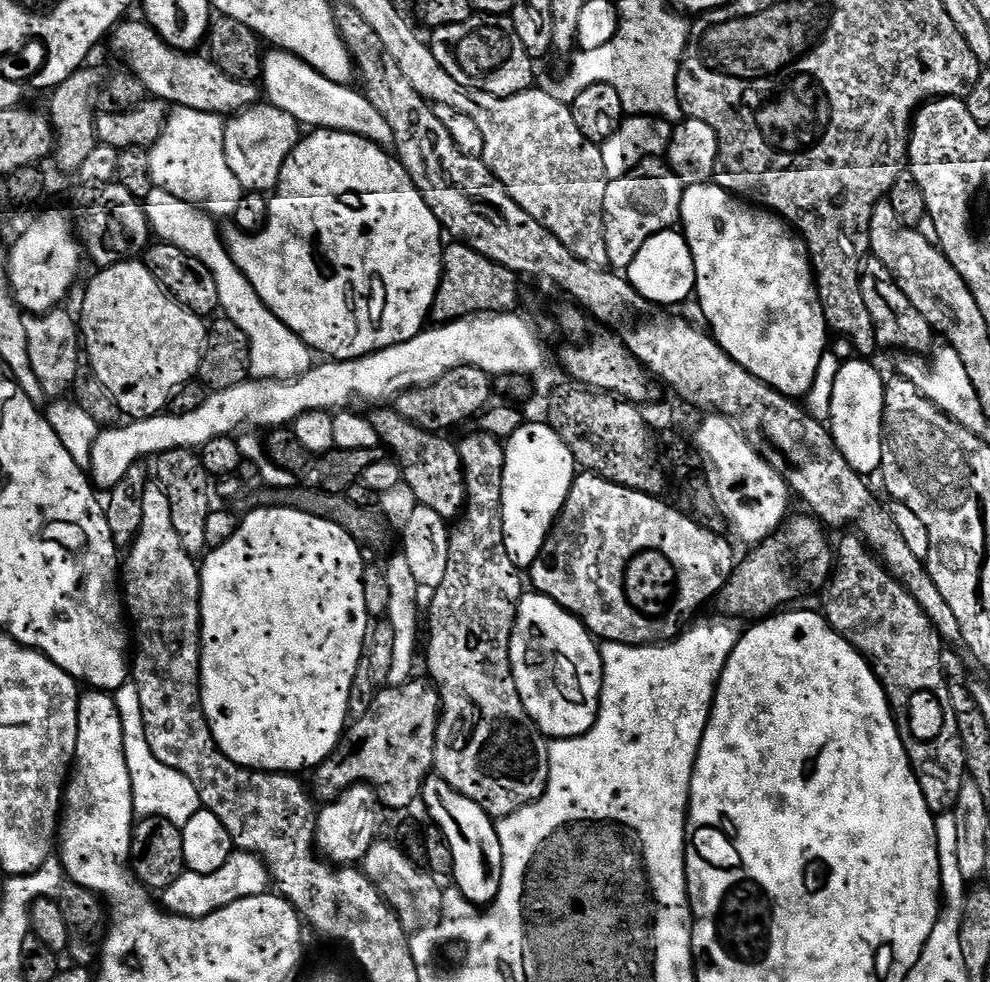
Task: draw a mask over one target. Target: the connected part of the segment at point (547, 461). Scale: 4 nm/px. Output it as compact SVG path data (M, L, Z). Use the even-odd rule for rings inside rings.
M526 422L504 444L504 473L502 474L502 530L506 554L521 570L531 569L546 538L552 532L572 484L578 475L574 454L558 438L547 422Z

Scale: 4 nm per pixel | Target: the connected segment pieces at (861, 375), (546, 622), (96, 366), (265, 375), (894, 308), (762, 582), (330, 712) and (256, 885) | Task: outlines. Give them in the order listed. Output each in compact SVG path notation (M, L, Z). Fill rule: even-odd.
M851 358L836 372L832 380L832 403L828 406L830 419L830 431L838 450L842 450L842 458L854 466L854 470L861 476L868 478L879 473L882 462L882 442L884 441L884 385L885 377L880 377L878 369L864 358Z
M532 590L520 599L516 607L516 621L510 638L510 662L522 706L533 724L552 740L569 740L586 734L594 726L600 709L600 691L604 681L604 667L597 641L576 616L558 606L548 596Z
M139 259L109 264L97 272L100 273L89 282L78 311L78 327L87 367L96 375L98 382L106 386L125 417L144 420L147 416L159 416L167 409L164 407L171 402L172 395L199 373L209 325L205 317L183 308L173 296L169 296Z
M155 186L142 203L146 223L157 241L178 246L178 250L182 250L193 260L202 262L202 266L206 266L206 270L214 274L223 315L232 320L234 326L238 326L238 330L242 330L242 334L246 334L250 342L251 375L255 379L294 380L314 367L312 349L305 344L301 336L290 330L290 326L286 326L286 322L279 320L264 305L254 286L250 286L246 274L242 274L242 270L234 266L232 253L228 251L225 237L220 237L220 232L216 229L217 221L213 217L202 207L182 201L181 198L176 198Z
M875 258L865 259L860 274L860 289L862 290L862 298L866 302L866 310L870 310L870 318L876 327L876 343L888 348L904 348L908 354L924 354L927 348L933 347L932 336L934 337L934 329L930 322L926 322L926 318L922 318L922 314L918 314L918 310L914 310L914 306L910 302L910 298L906 298L906 294L902 294L902 290L893 280L890 270L886 270L886 266L881 260Z
M811 514L803 515L789 515L771 536L767 536L761 544L749 551L752 553L741 564L739 561L733 567L730 578L722 586L718 597L720 608L724 611L721 613L732 618L739 617L741 621L760 622L795 605L792 603L807 588L823 589L831 581L834 544L828 541L829 533L825 525Z
M254 508L247 513L245 520L241 519L236 526L236 533L222 546L211 549L203 557L200 569L200 701L204 707L204 713L208 719L208 725L212 731L212 737L217 746L234 762L239 768L259 768L261 772L286 772L289 774L300 774L303 768L315 770L323 760L331 756L333 750L339 746L340 737L343 736L346 725L349 723L348 707L352 704L352 687L356 684L356 675L362 672L362 661L364 660L364 639L368 636L370 617L366 608L365 595L363 594L363 572L366 565L365 553L342 526L334 526L326 518L314 518L314 514L302 514L302 510L290 510L289 508Z
M233 851L230 858L226 858L226 862L222 862L222 866L218 866L218 870L214 870L214 874L198 874L197 872L185 871L174 882L170 882L170 886L163 889L162 904L169 912L173 912L175 916L185 916L186 918L202 918L206 914L214 914L214 910L222 910L222 906L230 906L230 902L238 902L242 898L250 898L251 896L263 896L269 891L270 877L268 868L259 856L242 852Z

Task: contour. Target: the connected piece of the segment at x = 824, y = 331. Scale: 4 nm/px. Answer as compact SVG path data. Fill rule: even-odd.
M714 182L690 184L685 187L684 198L680 207L679 223L682 225L682 231L692 251L694 266L696 267L696 291L694 296L695 299L699 300L702 311L706 314L706 319L711 328L710 335L718 342L718 346L722 346L722 350L726 350L726 354L730 354L730 358L734 358L734 362L738 362L738 366L750 370L750 374L754 374L754 378L766 382L784 396L801 398L800 396L806 395L816 384L816 375L820 372L820 363L823 362L824 351L828 348L830 329L820 305L820 295L816 289L812 261L808 258L808 247L805 246L804 241L779 215L773 214L763 207L753 206L749 201L739 196L733 196L731 192L718 187Z

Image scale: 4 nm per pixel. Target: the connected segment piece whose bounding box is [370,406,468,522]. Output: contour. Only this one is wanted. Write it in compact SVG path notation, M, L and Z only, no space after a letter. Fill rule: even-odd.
M380 406L373 412L376 413L371 413L370 419L374 430L378 430L381 445L400 465L403 487L412 491L415 503L419 507L434 510L434 514L441 516L445 522L455 521L463 512L464 502L468 498L459 447L455 443L451 444L447 435L427 432L414 426L414 422L402 418L395 407Z

